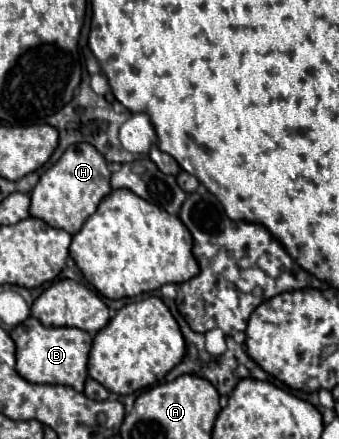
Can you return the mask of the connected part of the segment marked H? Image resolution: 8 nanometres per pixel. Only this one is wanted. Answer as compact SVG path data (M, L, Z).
M78 143L66 149L62 159L54 163L38 181L38 185L32 189L30 199L30 215L36 219L42 219L50 227L64 229L70 235L78 233L84 225L84 221L98 209L100 201L112 191L110 189L110 167L106 159L90 143Z

